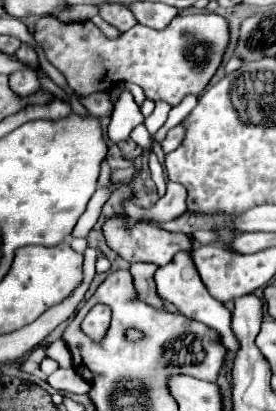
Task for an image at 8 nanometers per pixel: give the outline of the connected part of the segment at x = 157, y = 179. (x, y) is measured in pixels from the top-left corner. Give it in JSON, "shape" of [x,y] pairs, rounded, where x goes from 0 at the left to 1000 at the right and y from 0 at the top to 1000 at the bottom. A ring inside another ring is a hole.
{"shape":[[[558,372],[540,377],[536,401],[547,418],[547,433],[558,440],[576,479],[587,479],[601,467],[598,418],[591,404],[572,392]]]}

